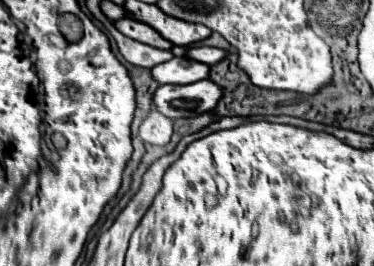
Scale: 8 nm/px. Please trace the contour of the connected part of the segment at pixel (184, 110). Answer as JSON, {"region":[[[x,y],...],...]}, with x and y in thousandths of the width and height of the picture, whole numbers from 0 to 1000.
{"region":[[[540,301],[497,323],[439,316],[412,353],[412,398],[449,444],[513,444],[578,406],[594,368],[594,331],[567,301]]]}

